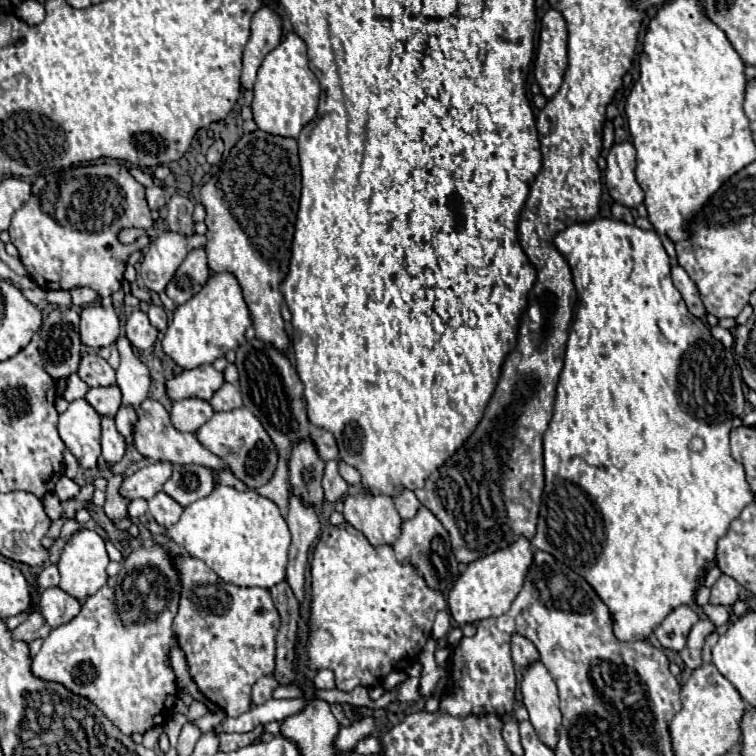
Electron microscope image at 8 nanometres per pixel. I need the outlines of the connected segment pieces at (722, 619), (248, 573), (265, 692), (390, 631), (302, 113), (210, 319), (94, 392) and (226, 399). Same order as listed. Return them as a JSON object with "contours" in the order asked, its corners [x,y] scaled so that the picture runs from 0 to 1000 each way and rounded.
{"contours":[[[[935,799],[935,802],[930,802],[930,810],[951,831],[951,828],[962,825],[964,817],[970,815],[970,802],[943,802],[943,799]]],[[[287,640],[274,659],[242,675],[239,688],[221,701],[221,709],[311,775],[361,778],[377,767],[385,706],[366,667],[340,651],[313,651]]],[[[356,892],[356,894],[348,894],[340,899],[340,905],[335,907],[335,918],[332,918],[332,937],[337,934],[345,934],[351,931],[353,926],[358,926],[358,918],[364,910],[369,910],[372,902],[366,902],[364,892]]],[[[433,696],[417,722],[411,741],[411,841],[406,852],[409,881],[414,886],[435,884],[443,892],[446,910],[464,915],[470,907],[499,907],[507,894],[536,886],[554,873],[554,862],[570,844],[575,812],[591,804],[581,780],[567,780],[565,770],[552,759],[544,743],[528,743],[520,722],[493,722],[467,696]]],[[[382,42],[377,56],[351,74],[340,95],[335,124],[335,159],[353,177],[393,183],[401,167],[419,153],[425,114],[417,98],[409,93],[403,56],[390,42]]],[[[282,362],[274,376],[245,402],[234,405],[229,426],[224,429],[213,458],[216,466],[242,489],[255,489],[269,481],[282,481],[287,474],[298,471],[300,463],[319,458],[324,450],[324,437],[332,431],[329,407],[321,397],[316,373],[308,362]]],[[[155,508],[149,511],[131,511],[131,513],[118,513],[112,521],[115,532],[139,550],[152,550],[157,537],[160,537],[160,513]]],[[[298,505],[295,508],[295,513],[279,526],[279,532],[276,532],[279,537],[282,537],[282,542],[295,542],[295,545],[300,545],[300,542],[311,542],[311,540],[319,540],[321,537],[321,526],[319,526],[319,516],[313,513],[313,511],[308,511],[308,508],[303,508],[303,505]]]]}

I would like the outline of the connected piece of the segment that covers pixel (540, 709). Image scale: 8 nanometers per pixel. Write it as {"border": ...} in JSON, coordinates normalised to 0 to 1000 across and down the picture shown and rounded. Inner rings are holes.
{"border":[[[708,873],[694,884],[689,897],[689,918],[710,974],[726,989],[734,989],[742,963],[739,923],[737,907],[716,873]]]}

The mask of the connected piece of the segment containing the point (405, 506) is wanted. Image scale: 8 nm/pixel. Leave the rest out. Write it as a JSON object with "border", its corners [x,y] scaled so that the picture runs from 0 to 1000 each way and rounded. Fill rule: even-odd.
{"border":[[[533,646],[525,656],[520,656],[520,667],[525,669],[525,677],[528,677],[528,683],[533,688],[546,685],[549,677],[554,675],[554,669],[557,669],[557,664],[552,661],[552,656],[544,648],[538,648],[538,646]]]}

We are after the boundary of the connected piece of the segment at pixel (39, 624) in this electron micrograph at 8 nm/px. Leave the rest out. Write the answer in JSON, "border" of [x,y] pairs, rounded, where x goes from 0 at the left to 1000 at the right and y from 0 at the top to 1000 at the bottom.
{"border":[[[41,810],[38,817],[17,833],[17,844],[44,849],[46,844],[62,844],[65,836],[67,836],[67,828],[60,823],[60,817],[52,810]]]}

